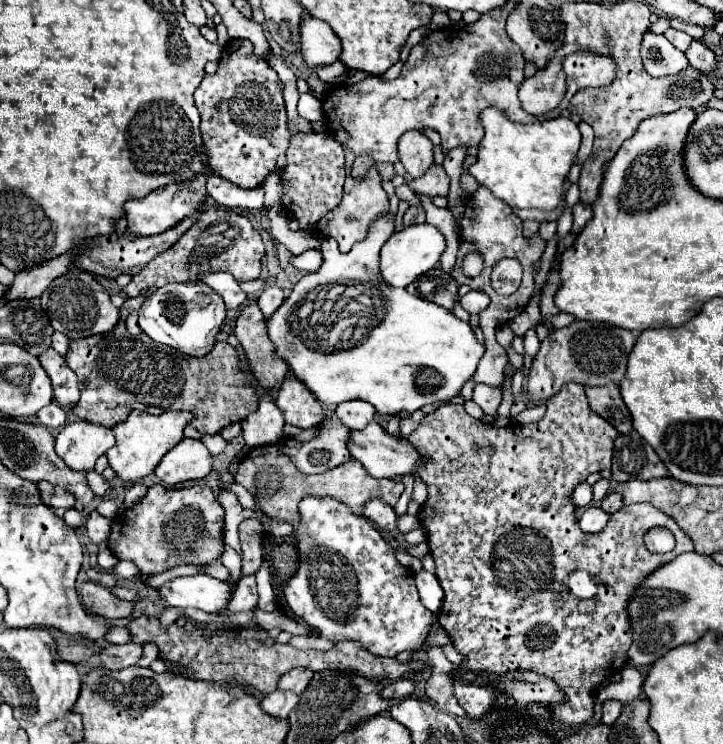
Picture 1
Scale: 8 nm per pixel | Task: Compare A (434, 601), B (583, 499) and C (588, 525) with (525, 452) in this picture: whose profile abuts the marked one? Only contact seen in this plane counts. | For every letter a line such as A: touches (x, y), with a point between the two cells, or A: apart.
A: touches (442, 591)
B: touches (572, 492)
C: touches (592, 532)

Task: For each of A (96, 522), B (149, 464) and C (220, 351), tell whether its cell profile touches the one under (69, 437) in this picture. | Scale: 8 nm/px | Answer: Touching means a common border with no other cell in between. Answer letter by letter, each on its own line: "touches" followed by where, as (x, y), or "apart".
A: apart
B: touches (114, 439)
C: touches (95, 423)

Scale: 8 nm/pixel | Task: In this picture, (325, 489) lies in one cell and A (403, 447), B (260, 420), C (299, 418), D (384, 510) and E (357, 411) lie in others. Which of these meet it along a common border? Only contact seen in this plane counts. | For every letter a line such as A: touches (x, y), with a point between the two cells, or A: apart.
A: touches (368, 471)
B: touches (261, 445)
C: apart
D: touches (378, 499)
E: apart

